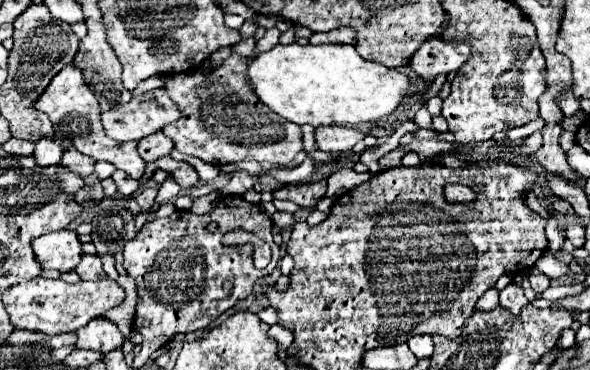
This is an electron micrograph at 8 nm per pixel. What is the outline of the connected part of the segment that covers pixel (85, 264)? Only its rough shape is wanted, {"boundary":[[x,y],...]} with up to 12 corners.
{"boundary":[[82,255],[76,273],[84,281],[106,277],[98,255]]}

